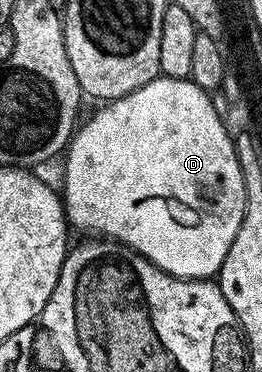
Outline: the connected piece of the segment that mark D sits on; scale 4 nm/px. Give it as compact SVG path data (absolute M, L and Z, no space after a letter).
M158 77L150 81L147 85L143 85L139 89L135 89L135 93L127 93L123 97L106 102L89 120L82 122L80 126L74 130L72 139L69 140L67 150L64 152L63 160L65 159L65 191L63 190L63 204L65 206L65 218L68 226L74 232L86 231L84 234L89 237L104 237L113 240L115 243L122 243L125 247L130 247L132 251L137 251L147 261L154 263L159 269L163 269L167 274L174 275L180 279L207 279L212 280L218 274L223 265L223 261L227 257L227 249L231 249L231 241L235 241L235 233L239 233L239 225L243 221L243 213L245 212L245 182L243 181L243 169L239 165L239 157L237 156L237 149L235 146L234 136L229 136L229 131L226 120L221 119L215 109L212 108L212 101L210 99L210 92L205 91L199 85L195 85L193 80L187 79L166 79Z

